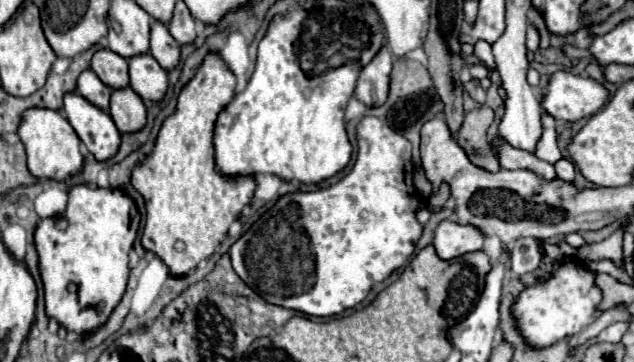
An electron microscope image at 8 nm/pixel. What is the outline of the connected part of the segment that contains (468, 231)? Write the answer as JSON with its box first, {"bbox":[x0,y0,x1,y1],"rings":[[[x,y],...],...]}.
{"bbox":[432,219,484,261],"rings":[[[448,219],[438,223],[432,237],[432,245],[438,257],[444,261],[458,259],[464,253],[482,249],[482,241],[484,235],[480,233],[480,229],[472,225],[458,225],[456,221],[448,221]]]}

